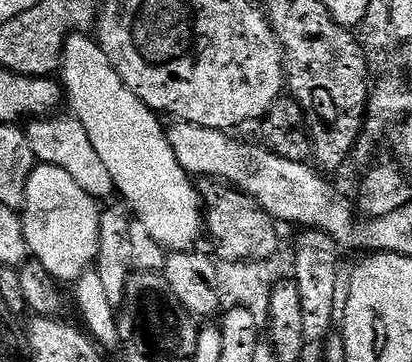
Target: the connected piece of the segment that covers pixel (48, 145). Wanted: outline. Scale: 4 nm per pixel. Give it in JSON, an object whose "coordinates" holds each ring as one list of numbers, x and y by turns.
{"coordinates":[[58,116,35,118,25,128,28,143,37,162,60,167,62,170,68,172,68,175,72,176,72,179,84,191,89,192,90,197,103,199,102,197,113,195,115,192,114,180,108,172,108,167,101,162,100,155,97,154,95,147,92,146,92,141,89,139,83,125,74,119,73,116]]}

